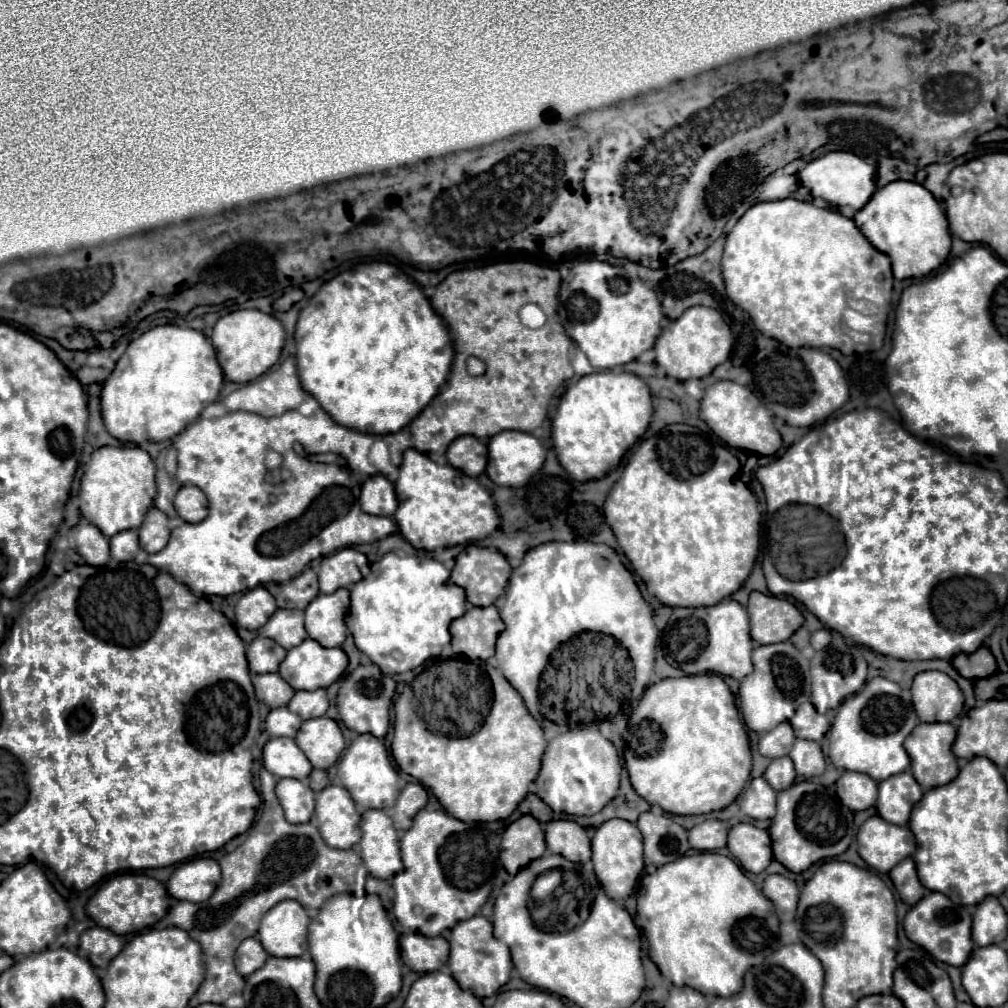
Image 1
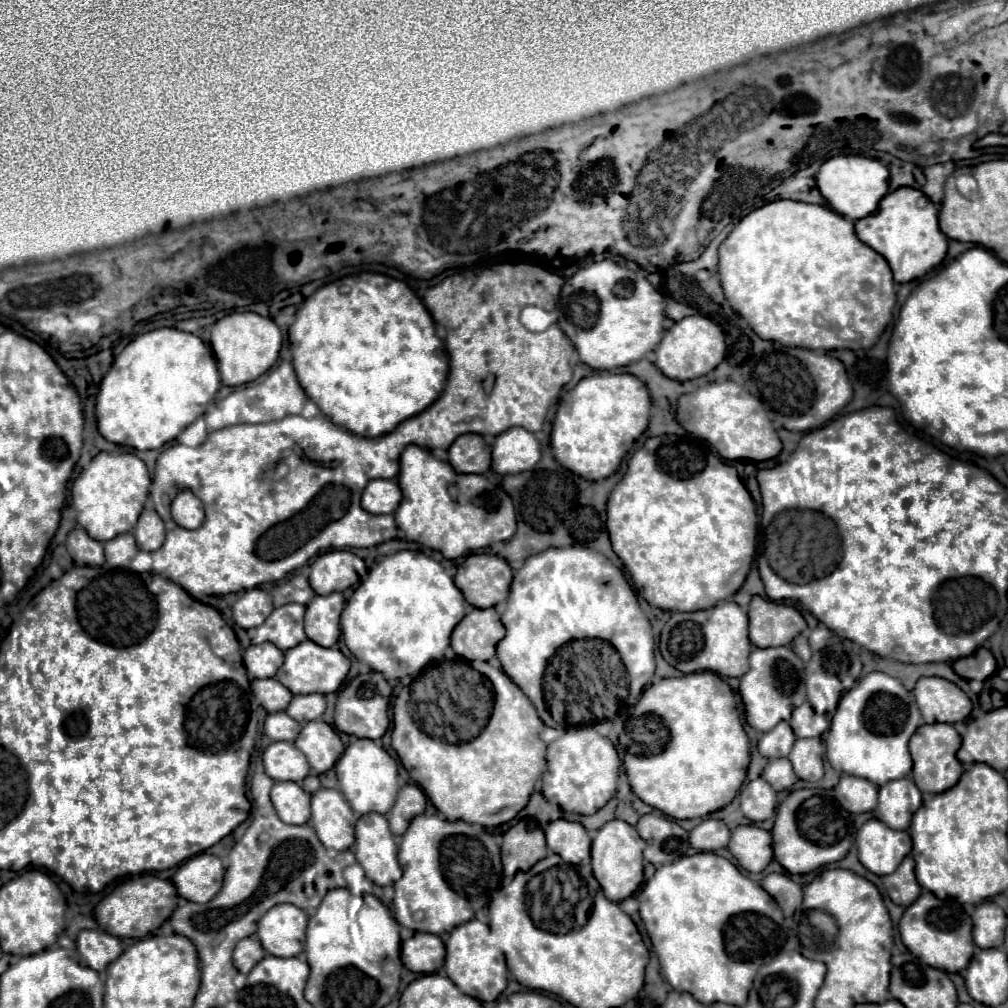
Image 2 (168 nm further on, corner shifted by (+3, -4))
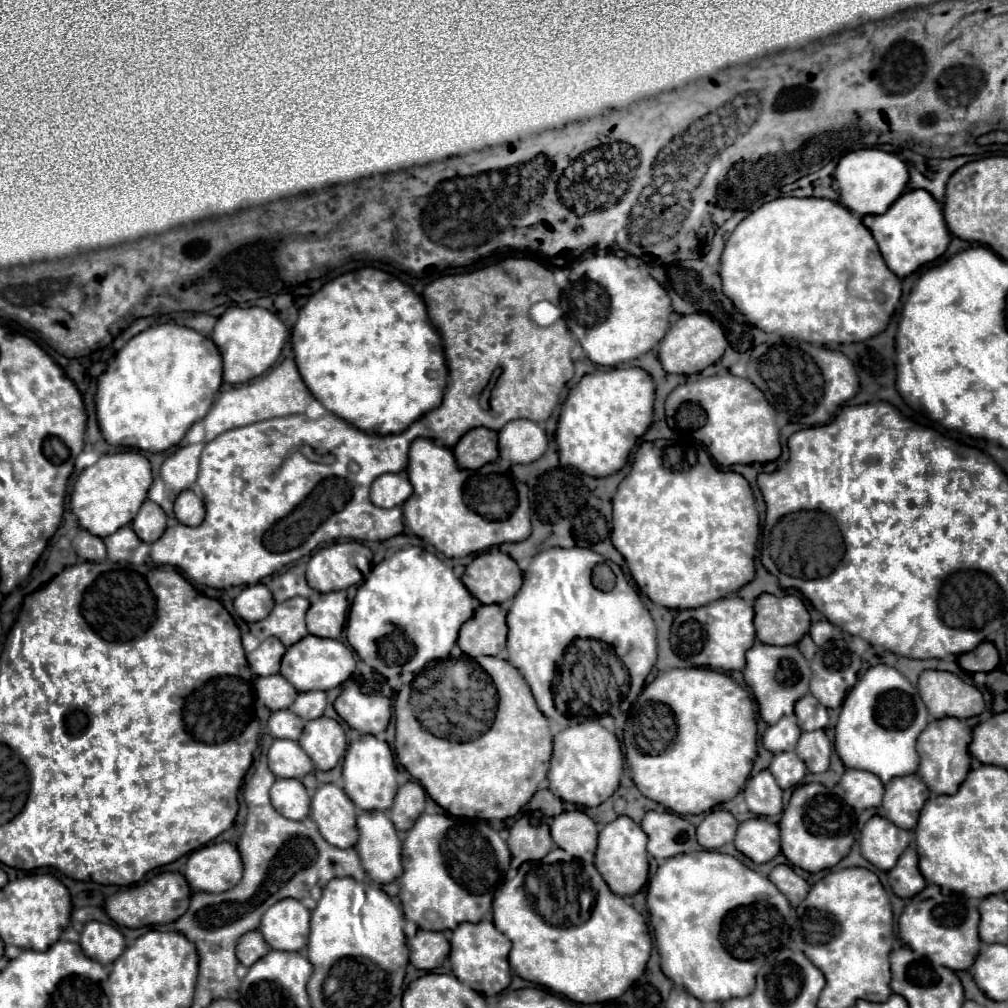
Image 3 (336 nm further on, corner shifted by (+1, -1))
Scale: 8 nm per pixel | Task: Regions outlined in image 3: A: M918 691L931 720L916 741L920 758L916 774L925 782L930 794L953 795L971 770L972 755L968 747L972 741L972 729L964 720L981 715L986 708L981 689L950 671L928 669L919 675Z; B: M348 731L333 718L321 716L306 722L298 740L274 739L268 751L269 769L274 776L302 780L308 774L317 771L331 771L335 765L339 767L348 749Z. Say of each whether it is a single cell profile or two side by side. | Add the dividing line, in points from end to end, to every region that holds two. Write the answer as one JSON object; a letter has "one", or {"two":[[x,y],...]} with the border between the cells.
{"A":{"two":[[931,719],[955,716],[963,720]]},"B":{"two":[[298,740],[298,745],[312,761],[315,770]]}}

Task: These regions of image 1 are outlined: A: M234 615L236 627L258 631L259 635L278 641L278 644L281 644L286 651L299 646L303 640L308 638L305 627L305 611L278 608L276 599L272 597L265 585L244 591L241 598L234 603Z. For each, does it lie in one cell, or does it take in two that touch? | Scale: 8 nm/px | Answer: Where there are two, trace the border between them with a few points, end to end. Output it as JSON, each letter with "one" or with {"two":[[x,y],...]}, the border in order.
{"A":{"two":[[278,608],[259,628],[258,632]]}}

